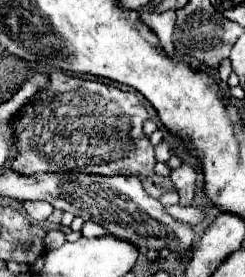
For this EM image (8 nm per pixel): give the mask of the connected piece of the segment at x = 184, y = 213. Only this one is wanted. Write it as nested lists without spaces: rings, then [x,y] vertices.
[[[167,205],[166,210],[168,210],[168,214],[177,220],[192,225],[198,224],[206,218],[203,212],[199,211],[198,208],[192,206],[181,207],[179,205]]]

